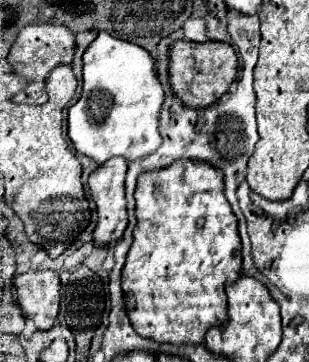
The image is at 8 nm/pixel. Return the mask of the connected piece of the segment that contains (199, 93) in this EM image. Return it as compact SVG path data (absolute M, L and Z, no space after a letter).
M178 40L172 44L170 50L170 88L176 92L176 96L194 110L204 110L210 104L214 104L222 94L228 92L232 82L238 74L238 56L234 54L234 48L226 42L188 42Z

